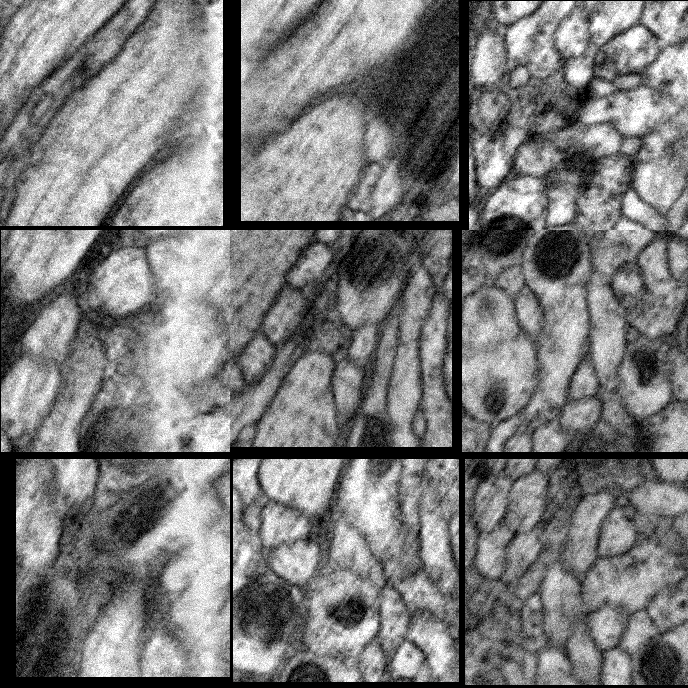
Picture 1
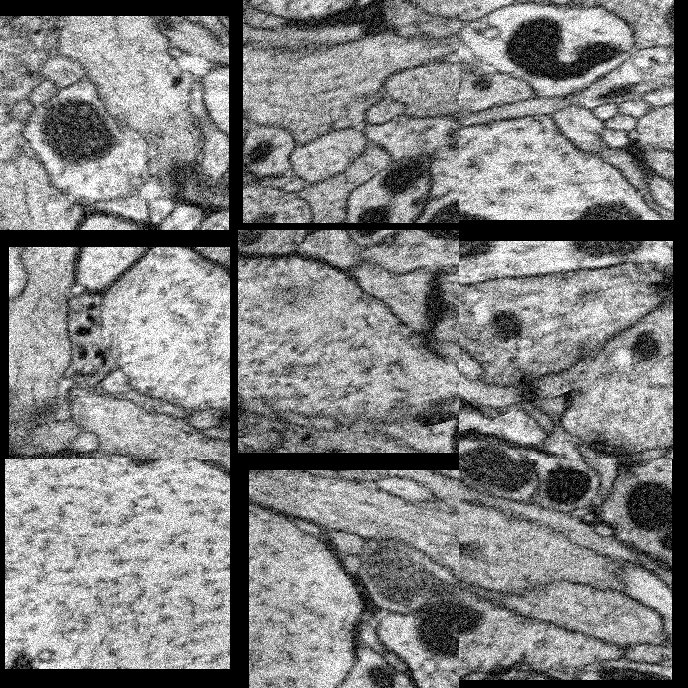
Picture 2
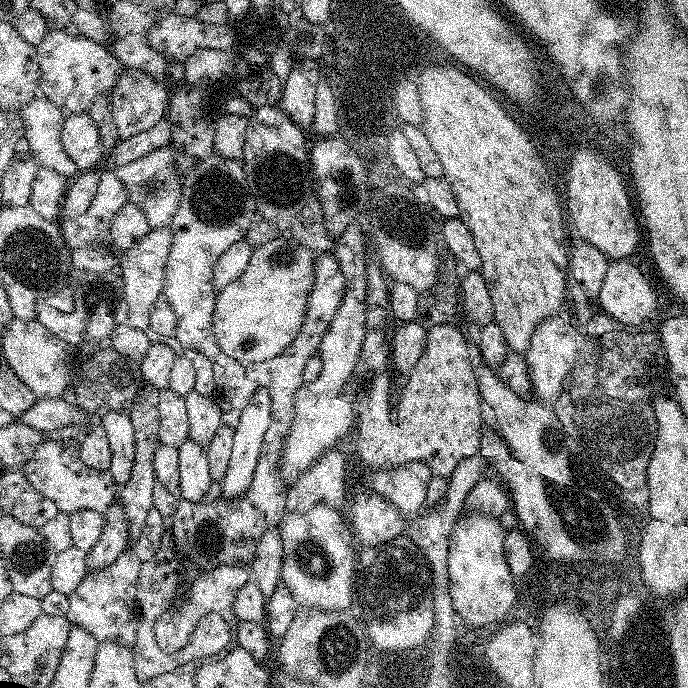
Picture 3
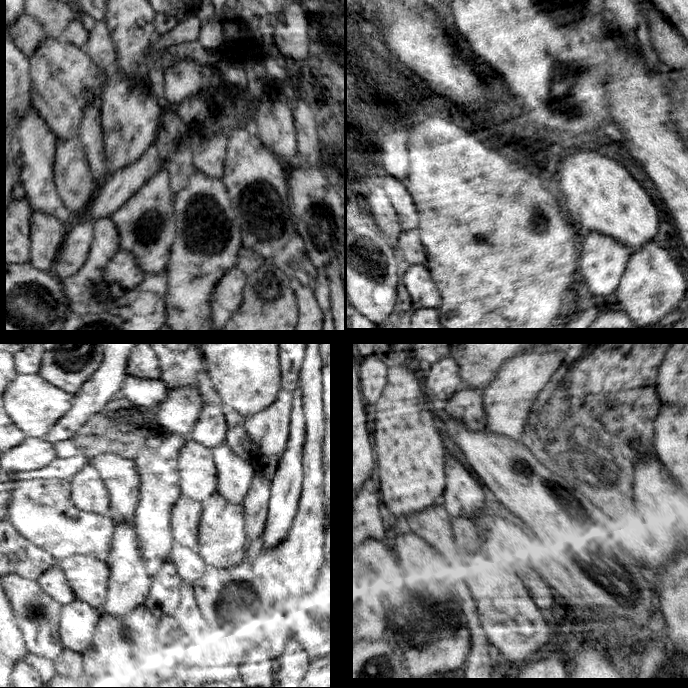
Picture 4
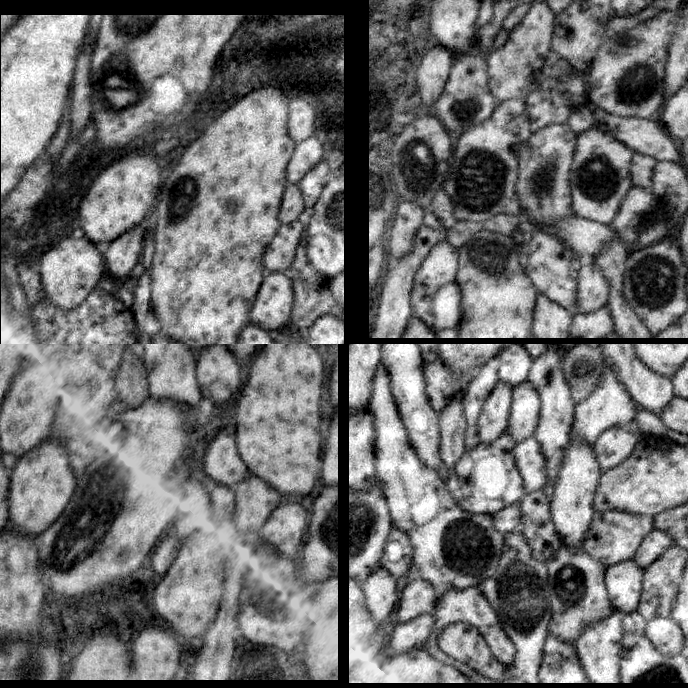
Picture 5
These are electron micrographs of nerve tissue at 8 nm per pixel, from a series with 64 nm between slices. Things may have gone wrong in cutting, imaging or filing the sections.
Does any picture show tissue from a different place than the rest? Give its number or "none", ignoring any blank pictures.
2

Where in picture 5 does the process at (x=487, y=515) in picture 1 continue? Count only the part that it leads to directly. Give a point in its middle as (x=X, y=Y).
(x=491, y=423)

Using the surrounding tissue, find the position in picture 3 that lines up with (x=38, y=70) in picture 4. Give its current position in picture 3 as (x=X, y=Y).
(x=43, y=55)

